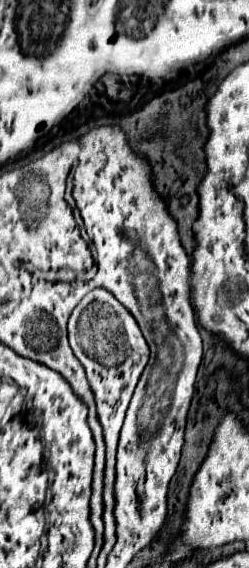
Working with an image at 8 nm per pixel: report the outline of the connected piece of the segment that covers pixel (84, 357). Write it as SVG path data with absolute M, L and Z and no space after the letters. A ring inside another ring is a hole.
M97 287L85 295L83 301L73 309L69 317L69 343L81 365L85 367L89 385L97 403L97 417L103 427L105 447L107 447L107 463L105 463L105 479L103 479L103 499L113 497L115 483L115 449L119 441L119 431L125 419L125 411L129 407L133 389L149 361L149 345L141 335L141 329L133 315L103 287Z

